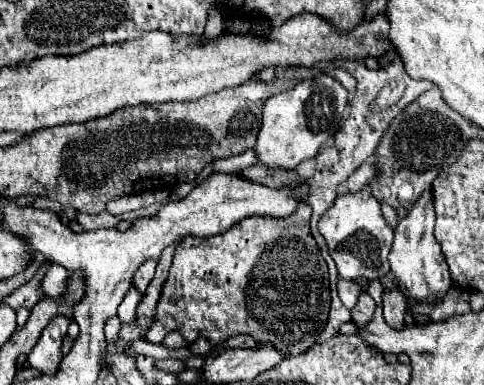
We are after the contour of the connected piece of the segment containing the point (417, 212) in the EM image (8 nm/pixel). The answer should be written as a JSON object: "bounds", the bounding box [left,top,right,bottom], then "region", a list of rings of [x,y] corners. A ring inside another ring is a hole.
{"bounds":[389,189,453,301],"region":[[[425,189],[421,193],[421,197],[415,201],[415,205],[409,209],[409,213],[399,219],[399,223],[395,227],[395,241],[393,241],[393,247],[389,253],[391,273],[397,277],[399,291],[403,295],[419,299],[419,301],[443,297],[453,283],[451,275],[449,275],[449,267],[447,267],[443,251],[441,251],[441,245],[437,243],[437,239],[433,235],[433,227],[435,227],[433,193],[431,193],[431,189]]]}

